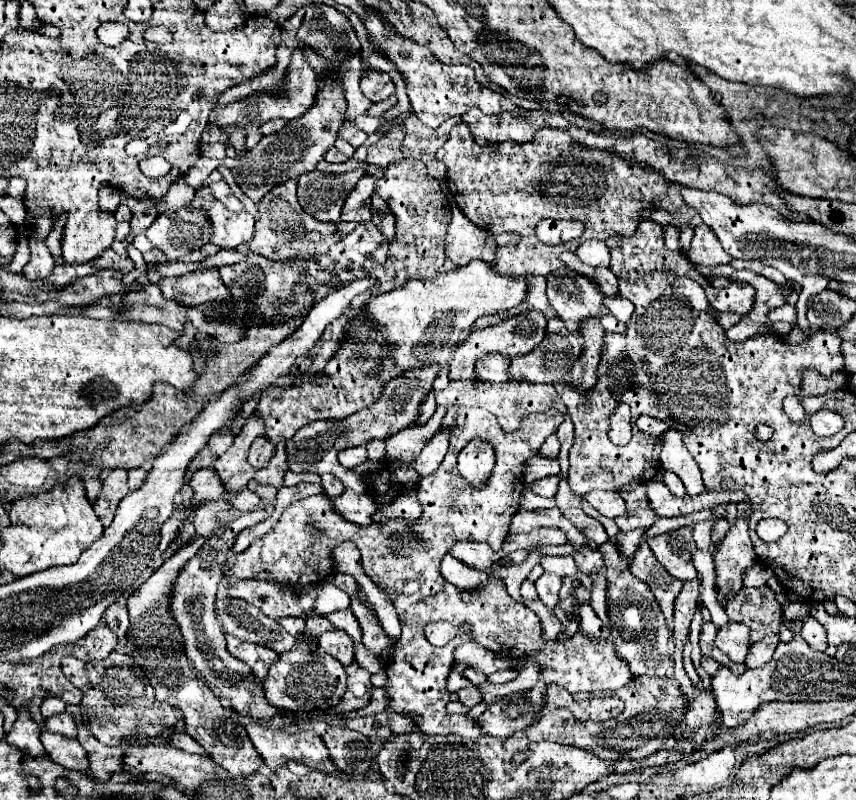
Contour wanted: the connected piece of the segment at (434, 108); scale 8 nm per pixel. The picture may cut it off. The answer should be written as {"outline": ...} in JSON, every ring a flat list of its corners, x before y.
{"outline":[[370,14,368,18,362,18,362,20,376,48,388,54,396,62,396,68,404,74,412,110,418,114,418,118,426,126,438,128,444,120,452,116,462,116,470,108,480,108,485,114,497,114,504,111,512,112,512,116,522,114,522,110,514,105,506,94,502,94,500,90,492,90,495,87,492,84,490,86,482,67,475,61,472,61,470,65,442,64,436,56,430,54,426,46,386,28,376,14]]}

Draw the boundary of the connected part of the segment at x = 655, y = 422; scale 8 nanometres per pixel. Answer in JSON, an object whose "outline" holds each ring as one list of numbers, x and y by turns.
{"outline":[[646,414,638,416,636,426,638,426,638,430,642,430,644,434,650,434,650,436,656,436,656,438,662,438,662,436,670,430,664,420,652,418,652,416,646,416]]}

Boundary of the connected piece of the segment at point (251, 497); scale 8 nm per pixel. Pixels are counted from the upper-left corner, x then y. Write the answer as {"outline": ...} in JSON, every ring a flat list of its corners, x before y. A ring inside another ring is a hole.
{"outline":[[242,492,238,498,232,498,230,504,236,510,240,510,240,512,252,512,252,510,260,508,260,502,262,502,262,498,258,494,254,494,254,492]]}

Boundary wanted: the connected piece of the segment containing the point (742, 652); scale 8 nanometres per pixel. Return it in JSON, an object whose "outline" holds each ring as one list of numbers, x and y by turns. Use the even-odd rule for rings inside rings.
{"outline":[[728,624,718,630,716,646,728,654,732,662,744,664,750,648,750,629,744,624]]}

